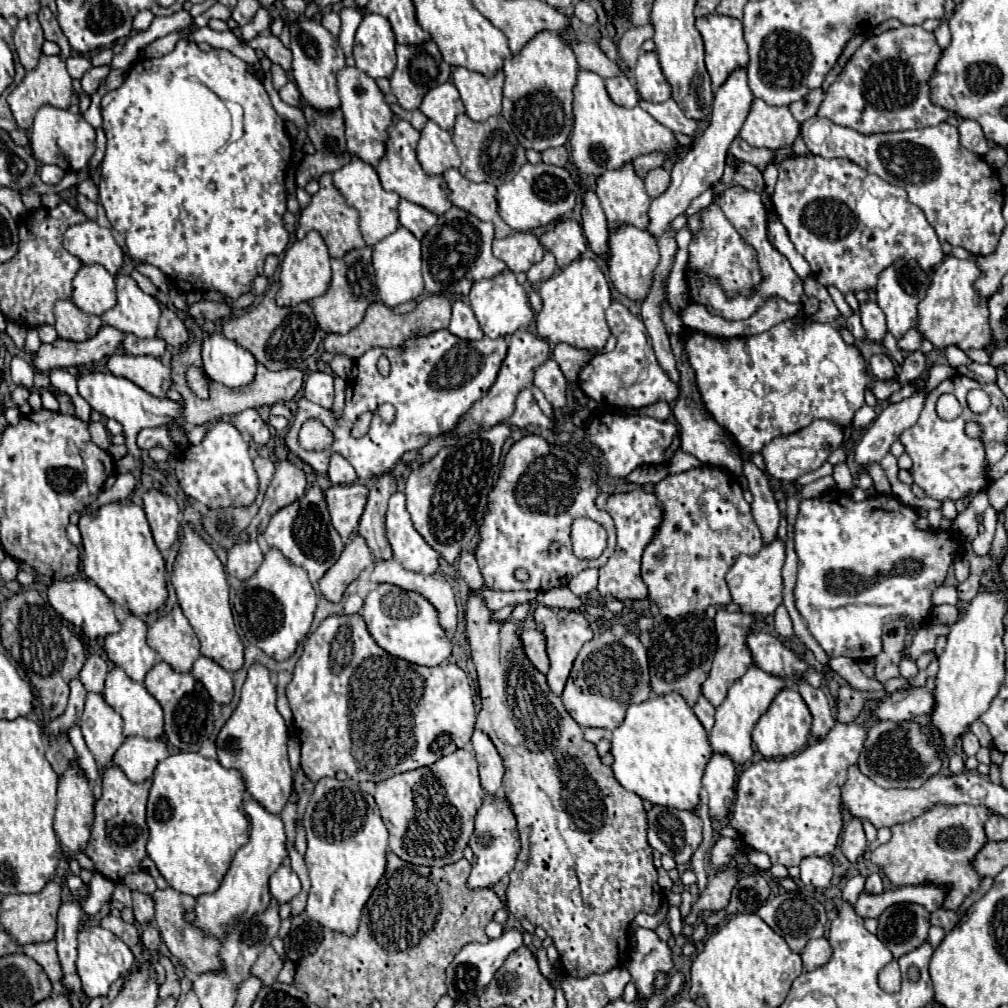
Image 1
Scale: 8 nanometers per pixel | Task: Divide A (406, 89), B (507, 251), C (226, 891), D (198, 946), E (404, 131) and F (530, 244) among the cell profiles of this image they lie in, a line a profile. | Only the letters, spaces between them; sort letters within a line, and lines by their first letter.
A
B F
C
D
E

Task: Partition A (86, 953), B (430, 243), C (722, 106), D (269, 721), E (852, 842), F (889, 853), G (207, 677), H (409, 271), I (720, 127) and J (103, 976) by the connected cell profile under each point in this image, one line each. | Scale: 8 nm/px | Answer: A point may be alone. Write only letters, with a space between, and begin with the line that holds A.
A J
B
C I
D
E
F
G
H

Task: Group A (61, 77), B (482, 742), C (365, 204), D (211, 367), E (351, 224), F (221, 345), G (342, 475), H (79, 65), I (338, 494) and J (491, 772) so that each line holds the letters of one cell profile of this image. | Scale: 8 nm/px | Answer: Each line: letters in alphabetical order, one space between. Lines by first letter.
A
B J
C
D F
E
G
H
I

